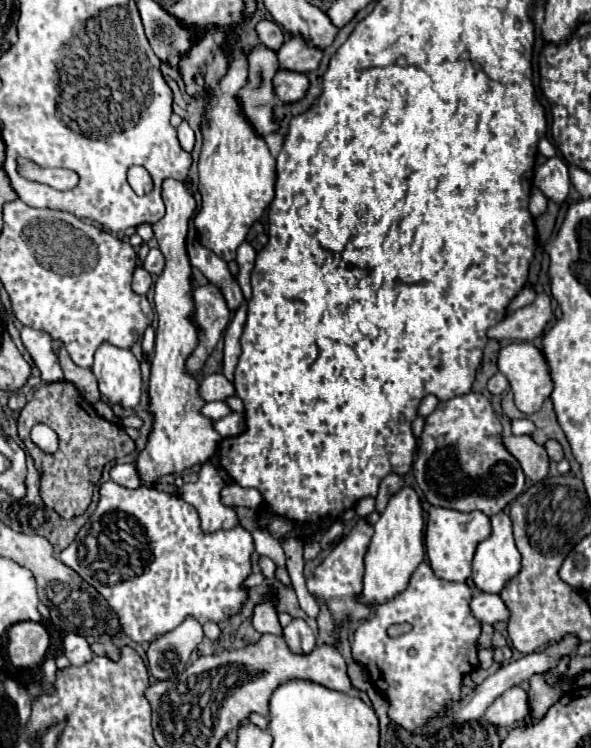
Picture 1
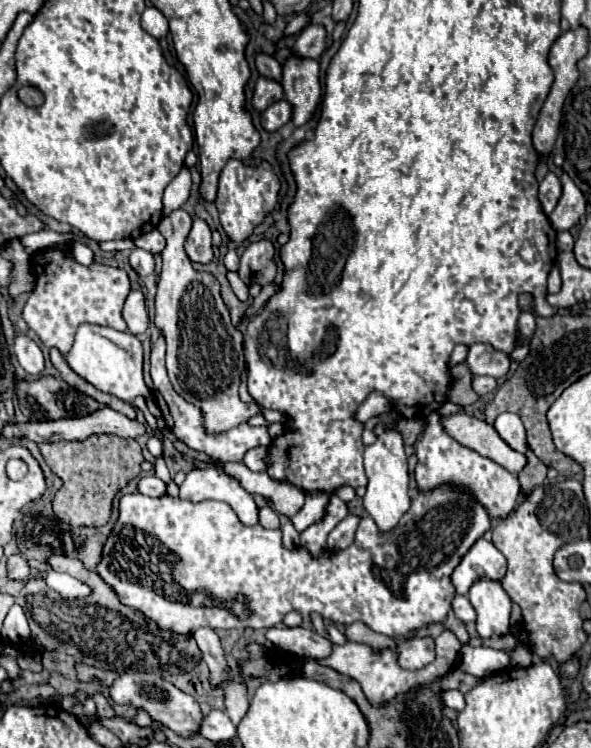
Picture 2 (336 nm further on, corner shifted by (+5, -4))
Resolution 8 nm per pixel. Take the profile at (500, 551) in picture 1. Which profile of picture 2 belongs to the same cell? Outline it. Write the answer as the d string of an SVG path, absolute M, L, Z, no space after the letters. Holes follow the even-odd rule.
M477 578L469 588L467 598L477 612L477 632L481 638L507 634L513 602L507 598L501 580Z

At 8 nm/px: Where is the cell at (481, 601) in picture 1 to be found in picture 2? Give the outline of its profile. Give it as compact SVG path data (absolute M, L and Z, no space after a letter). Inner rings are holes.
M455 596L453 598L453 612L463 622L473 622L475 620L475 610L465 596Z

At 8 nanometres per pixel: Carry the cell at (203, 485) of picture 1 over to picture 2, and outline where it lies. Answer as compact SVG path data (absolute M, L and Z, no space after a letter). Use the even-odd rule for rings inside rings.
M213 466L205 470L191 470L185 482L179 486L179 498L189 502L219 500L229 504L245 526L253 526L259 522L253 496L245 488L241 488L237 480L233 480L225 472L219 472Z

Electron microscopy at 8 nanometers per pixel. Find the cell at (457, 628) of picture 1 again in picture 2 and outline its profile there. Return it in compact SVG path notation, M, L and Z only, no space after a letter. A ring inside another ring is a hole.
M413 636L399 640L395 654L399 666L403 666L405 670L421 670L423 666L435 660L435 640L431 636L425 638Z

